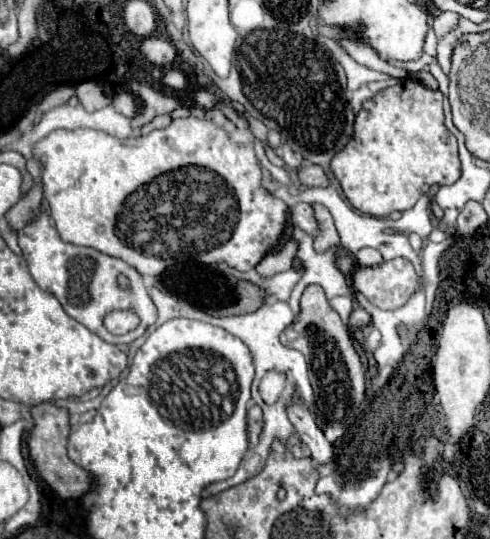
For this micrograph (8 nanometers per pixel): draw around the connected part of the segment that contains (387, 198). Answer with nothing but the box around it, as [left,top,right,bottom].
[331,78,461,218]

